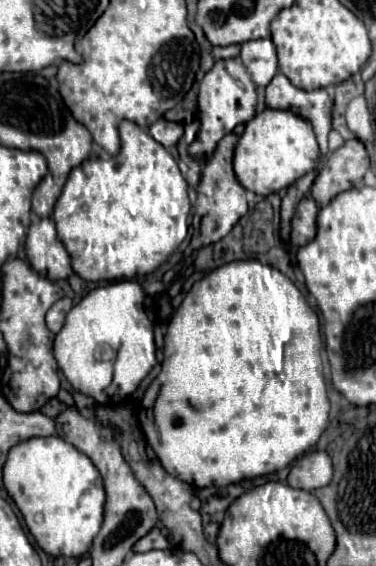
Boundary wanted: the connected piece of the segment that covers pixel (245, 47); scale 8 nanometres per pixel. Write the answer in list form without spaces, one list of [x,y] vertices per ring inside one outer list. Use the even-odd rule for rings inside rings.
[[[256,39],[242,43],[240,57],[244,67],[252,75],[252,81],[258,87],[266,87],[272,81],[272,77],[278,73],[276,49],[270,39]]]

